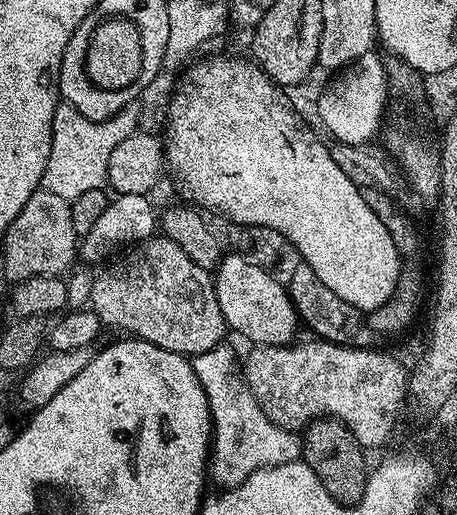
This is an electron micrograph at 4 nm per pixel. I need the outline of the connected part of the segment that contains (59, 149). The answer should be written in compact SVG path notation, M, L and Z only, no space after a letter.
M63 102L57 104L54 110L54 126L52 127L52 137L50 138L50 158L46 158L46 170L42 174L40 188L50 194L58 194L58 198L71 202L78 198L78 194L86 194L86 190L98 190L104 188L108 183L108 166L110 164L110 154L114 154L115 147L126 138L130 138L141 127L139 103L127 104L114 118L106 118L102 122L92 122L90 118L84 118L74 110L74 106Z

